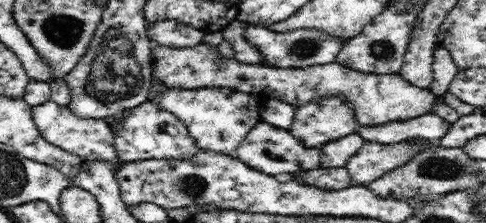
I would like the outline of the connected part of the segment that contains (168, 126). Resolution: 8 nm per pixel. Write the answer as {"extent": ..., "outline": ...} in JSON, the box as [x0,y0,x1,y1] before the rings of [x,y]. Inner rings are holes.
{"extent":[115,101,207,161],"outline":[[[145,101],[130,110],[123,111],[120,114],[123,126],[121,131],[115,135],[117,152],[119,158],[124,161],[167,159],[175,161],[193,161],[207,149],[189,134],[187,127],[167,111],[162,111]]]}

